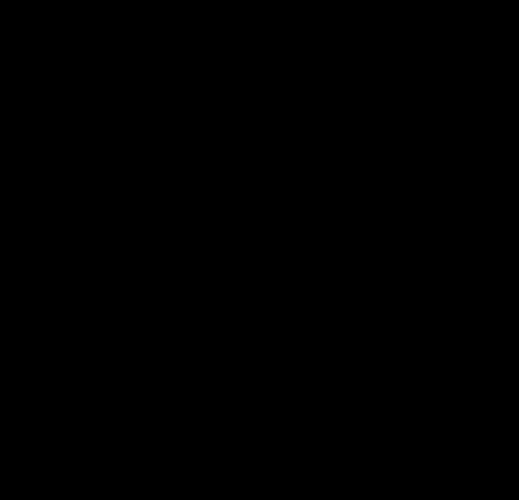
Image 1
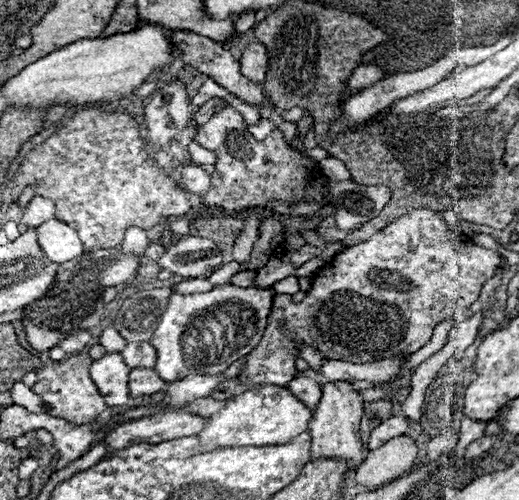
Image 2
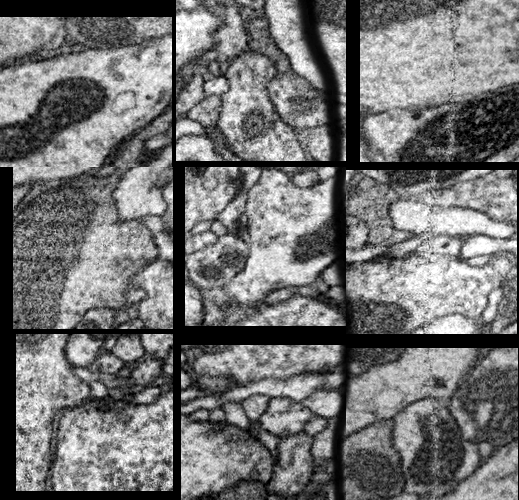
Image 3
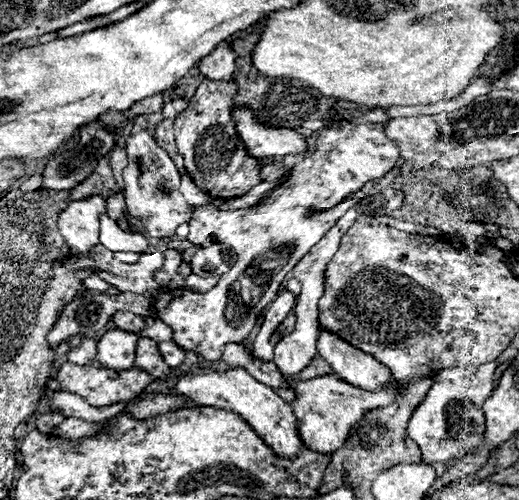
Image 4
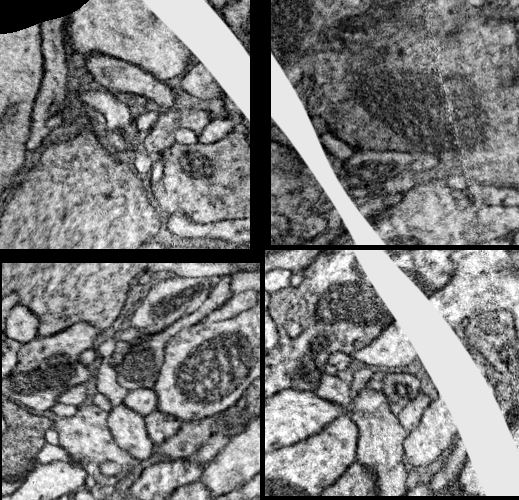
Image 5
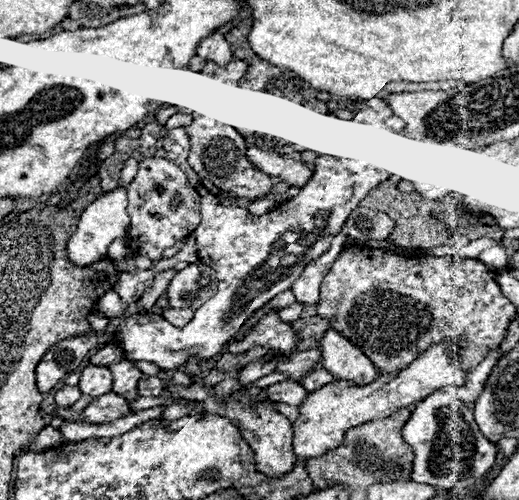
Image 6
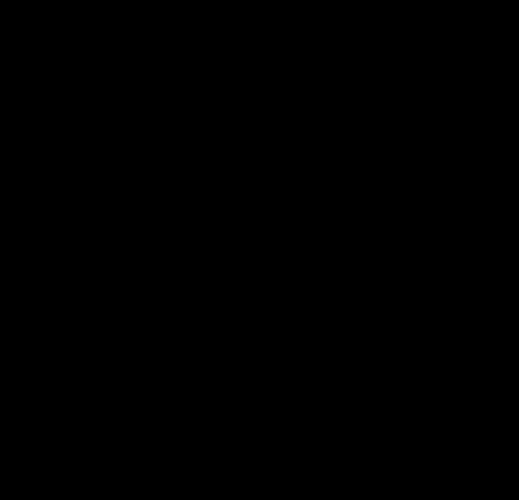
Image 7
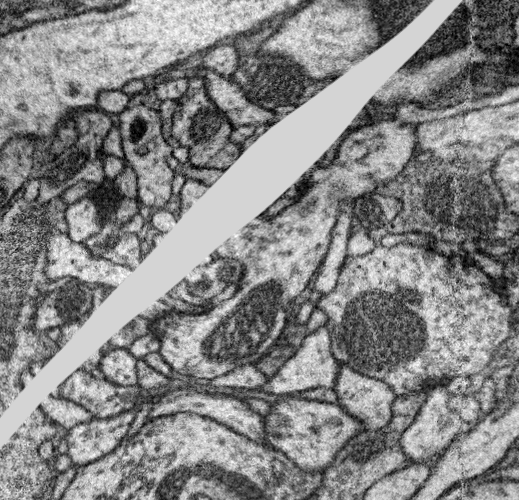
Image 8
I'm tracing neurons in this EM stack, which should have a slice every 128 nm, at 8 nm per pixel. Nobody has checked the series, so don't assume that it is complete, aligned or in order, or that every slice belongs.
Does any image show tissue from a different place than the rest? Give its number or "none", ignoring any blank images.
none

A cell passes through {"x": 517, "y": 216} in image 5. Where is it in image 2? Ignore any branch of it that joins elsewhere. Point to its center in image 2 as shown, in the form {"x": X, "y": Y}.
{"x": 378, "y": 298}

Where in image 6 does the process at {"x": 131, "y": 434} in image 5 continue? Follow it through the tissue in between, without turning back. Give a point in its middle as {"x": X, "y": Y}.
{"x": 96, "y": 382}

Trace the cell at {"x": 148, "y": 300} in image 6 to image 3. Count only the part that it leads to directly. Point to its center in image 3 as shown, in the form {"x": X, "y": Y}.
{"x": 197, "y": 242}

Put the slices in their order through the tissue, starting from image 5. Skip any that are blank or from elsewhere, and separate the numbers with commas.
5, 2, 8, 4, 6, 3

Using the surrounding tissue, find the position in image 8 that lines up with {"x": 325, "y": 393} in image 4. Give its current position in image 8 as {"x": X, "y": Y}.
{"x": 327, "y": 414}

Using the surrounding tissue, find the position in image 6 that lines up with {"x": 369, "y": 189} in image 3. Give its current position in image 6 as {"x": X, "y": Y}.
{"x": 393, "y": 192}

